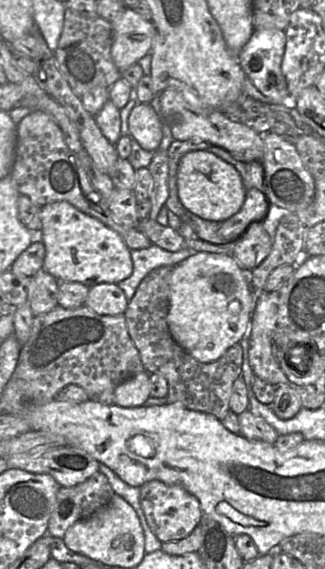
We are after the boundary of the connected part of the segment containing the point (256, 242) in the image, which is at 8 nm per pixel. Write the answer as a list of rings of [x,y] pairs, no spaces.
[[[253,222],[245,234],[235,242],[232,256],[247,270],[253,270],[270,254],[273,238],[263,225]]]

